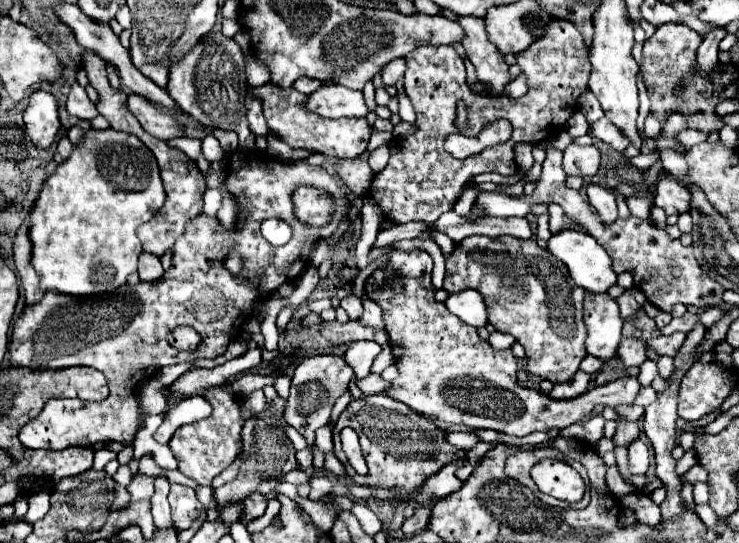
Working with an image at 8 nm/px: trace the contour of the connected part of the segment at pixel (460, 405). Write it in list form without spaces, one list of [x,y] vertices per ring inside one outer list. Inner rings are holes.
[[[390,251],[390,261],[398,269],[400,287],[372,287],[372,299],[382,307],[384,329],[390,337],[398,377],[386,389],[386,395],[406,403],[416,413],[448,423],[460,423],[468,429],[492,429],[506,435],[524,437],[552,427],[570,427],[590,415],[594,405],[632,405],[640,383],[636,377],[594,387],[574,399],[552,399],[534,389],[518,385],[518,361],[510,349],[494,351],[478,331],[452,315],[444,303],[436,303],[430,283],[432,257],[426,251]]]

